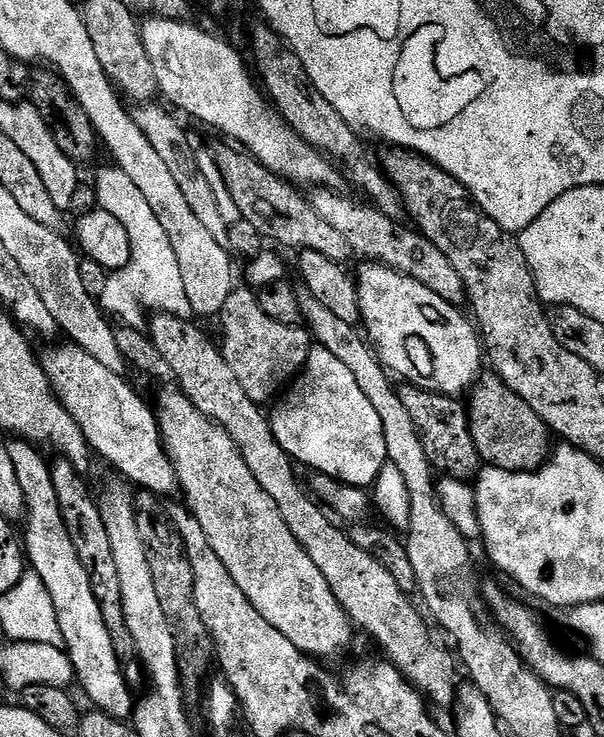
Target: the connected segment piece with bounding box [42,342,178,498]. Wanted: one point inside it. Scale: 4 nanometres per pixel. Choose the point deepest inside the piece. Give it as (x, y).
(118, 426)

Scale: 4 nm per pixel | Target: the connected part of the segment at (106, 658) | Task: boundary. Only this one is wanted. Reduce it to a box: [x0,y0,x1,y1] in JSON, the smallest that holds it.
[7,438,134,721]

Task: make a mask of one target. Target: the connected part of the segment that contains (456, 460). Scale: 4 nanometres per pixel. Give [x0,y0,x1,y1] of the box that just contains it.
[398,383,482,481]

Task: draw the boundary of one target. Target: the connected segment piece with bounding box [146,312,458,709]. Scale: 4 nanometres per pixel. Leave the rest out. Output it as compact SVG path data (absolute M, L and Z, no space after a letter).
M157 312L151 318L153 319L152 325L146 328L147 335L152 337L154 346L158 346L158 354L162 354L162 358L166 358L172 371L172 380L178 385L179 391L183 392L186 398L190 398L192 405L207 420L220 426L230 436L234 446L238 446L246 466L250 466L250 474L254 474L258 486L262 486L262 490L266 490L266 494L270 494L274 506L278 506L278 514L282 514L282 522L286 522L286 526L290 526L290 534L294 534L294 538L298 538L298 546L302 546L302 550L306 550L306 554L310 554L310 562L314 562L314 566L318 566L322 578L326 578L327 584L330 585L330 594L334 594L334 598L338 598L338 606L342 606L342 610L346 610L346 614L359 631L361 628L366 635L372 636L373 642L384 651L381 652L383 659L395 666L416 687L417 692L424 697L425 701L431 702L433 705L436 703L440 708L450 707L449 709L451 709L456 704L458 691L457 657L449 649L448 653L446 649L436 645L436 640L432 637L431 630L428 629L429 621L426 619L425 613L419 607L416 609L412 605L413 597L398 588L394 577L382 566L382 563L378 562L378 558L372 557L361 547L354 546L347 531L343 527L340 529L341 525L309 495L305 485L303 488L296 481L295 470L297 471L297 469L294 467L294 461L286 454L286 450L282 450L282 446L278 446L278 442L274 438L271 419L261 405L246 398L246 390L242 390L242 385L238 383L234 370L230 370L230 365L226 363L224 353L218 347L217 341L215 344L198 325L192 324L196 322L191 319L183 320L174 314L165 312Z

